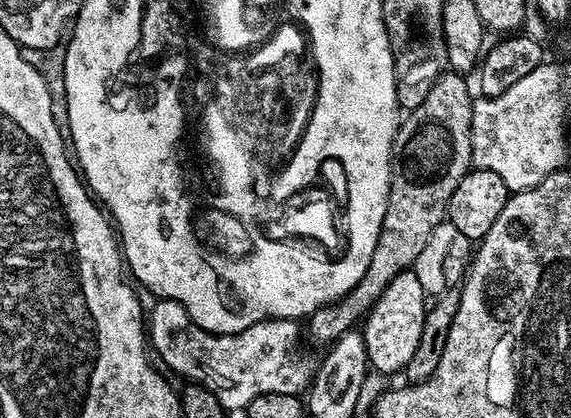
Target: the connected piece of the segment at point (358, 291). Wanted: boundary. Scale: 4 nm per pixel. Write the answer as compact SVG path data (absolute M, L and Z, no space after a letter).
M444 71L438 80L432 83L429 94L425 96L425 102L421 106L410 109L400 119L399 129L395 131L395 141L391 147L391 189L387 199L385 210L385 222L381 226L381 234L377 238L377 246L373 246L373 258L369 258L369 266L365 274L361 274L361 282L349 290L335 303L325 308L318 308L308 321L313 335L320 340L324 346L334 344L347 331L362 325L372 306L385 294L385 286L397 278L397 274L414 269L417 254L429 242L429 234L437 230L439 224L447 219L447 207L449 198L453 198L453 190L457 190L457 182L465 178L473 165L471 162L471 123L473 122L473 95L471 88L466 84L464 77L458 72Z

